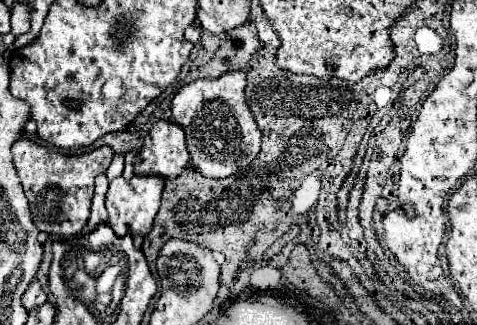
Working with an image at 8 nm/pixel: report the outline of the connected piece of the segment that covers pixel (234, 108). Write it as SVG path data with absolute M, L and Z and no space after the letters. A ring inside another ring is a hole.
M225 72L217 80L195 80L193 84L181 88L171 102L171 118L175 124L179 124L185 130L191 164L195 170L199 170L207 178L221 180L225 176L237 174L239 170L249 166L253 160L253 154L259 154L261 150L261 130L255 122L253 112L247 106L245 84L247 82L243 72Z

